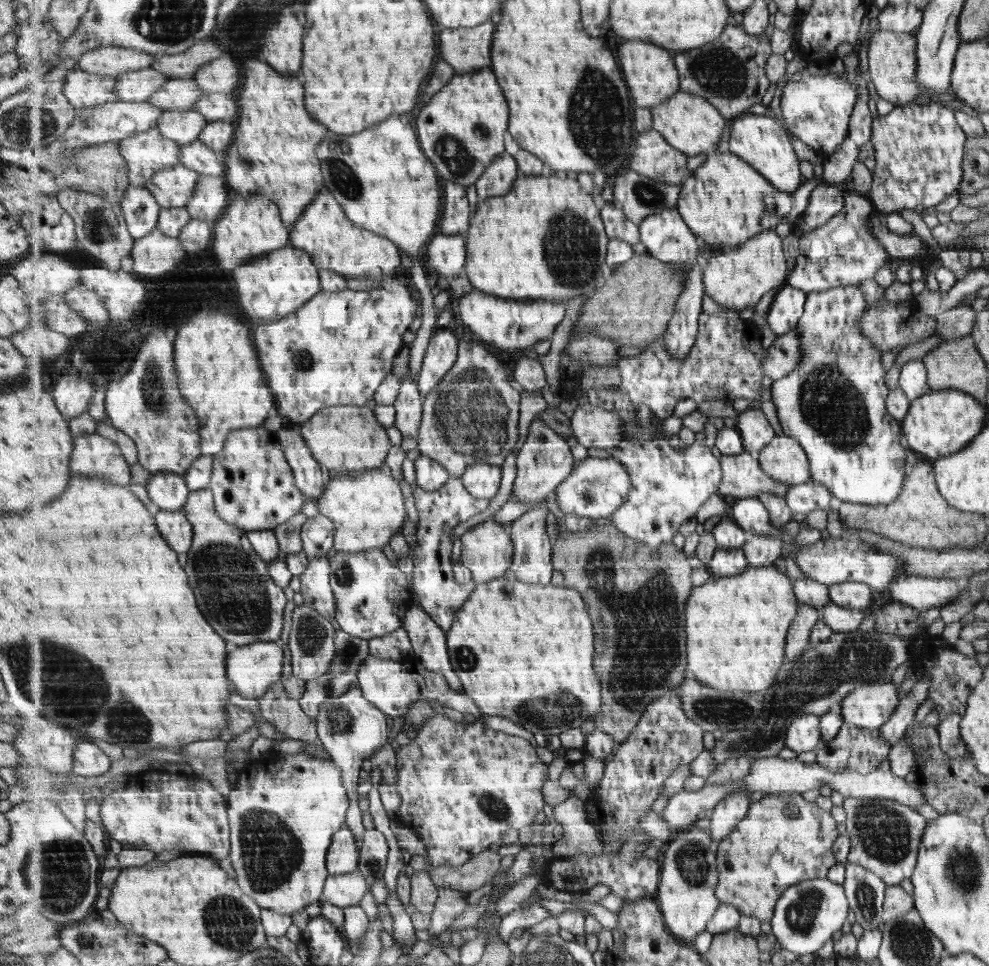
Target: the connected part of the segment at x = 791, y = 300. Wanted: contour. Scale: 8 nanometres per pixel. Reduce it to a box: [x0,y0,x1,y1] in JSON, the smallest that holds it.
[765,284,807,337]

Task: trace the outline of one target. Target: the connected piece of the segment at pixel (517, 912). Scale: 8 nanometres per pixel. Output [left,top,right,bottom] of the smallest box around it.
[499,904,549,943]

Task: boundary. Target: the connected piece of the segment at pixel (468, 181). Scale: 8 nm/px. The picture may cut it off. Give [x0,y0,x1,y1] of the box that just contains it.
[417,70,510,186]

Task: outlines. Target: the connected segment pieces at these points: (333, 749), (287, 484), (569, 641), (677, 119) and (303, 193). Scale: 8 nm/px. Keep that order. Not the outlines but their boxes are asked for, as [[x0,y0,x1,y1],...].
[[317,683,389,846],[210,425,305,533],[446,575,603,735],[651,91,729,156],[225,58,329,227]]

